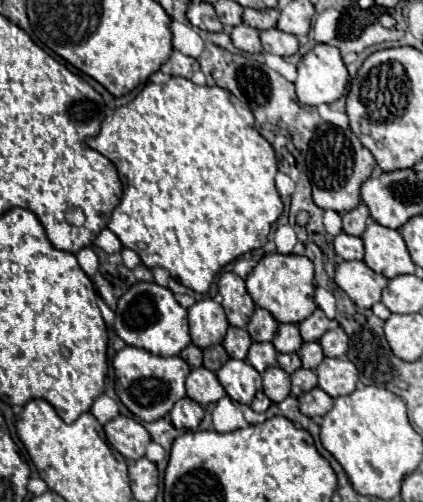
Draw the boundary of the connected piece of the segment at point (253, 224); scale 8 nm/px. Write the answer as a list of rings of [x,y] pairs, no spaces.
[[[171,78],[167,84],[153,84],[149,82],[141,94],[129,102],[127,106],[117,108],[111,116],[107,116],[101,124],[101,132],[93,138],[85,140],[93,150],[101,152],[105,158],[109,158],[117,172],[119,178],[123,182],[123,198],[119,202],[119,206],[113,210],[113,216],[107,224],[107,228],[111,232],[115,232],[115,236],[121,240],[123,248],[129,248],[133,252],[139,254],[139,258],[143,260],[143,264],[147,268],[155,268],[161,266],[165,270],[169,270],[171,278],[175,278],[177,282],[181,282],[183,286],[205,294],[215,278],[215,274],[229,262],[233,262],[235,258],[253,252],[261,246],[265,246],[267,242],[267,234],[273,226],[273,222],[281,216],[283,212],[283,202],[281,196],[275,188],[275,174],[277,174],[277,158],[273,152],[273,146],[257,132],[255,128],[255,118],[251,108],[247,108],[247,104],[243,104],[239,98],[235,98],[229,90],[219,88],[219,86],[197,86],[187,78]]]

